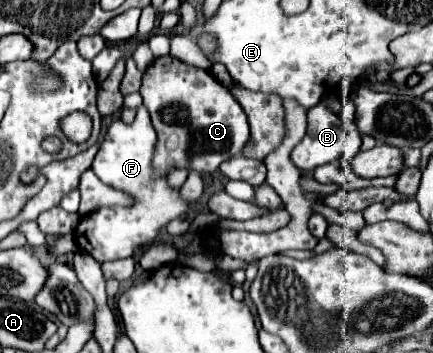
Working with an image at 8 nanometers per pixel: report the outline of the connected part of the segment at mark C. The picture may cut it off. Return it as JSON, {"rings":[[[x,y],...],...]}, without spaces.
{"rings":[[[173,56],[157,58],[149,66],[149,70],[143,74],[141,96],[143,104],[151,114],[151,122],[157,130],[157,154],[153,162],[157,170],[161,170],[163,174],[167,174],[167,170],[171,168],[187,168],[187,170],[195,168],[199,172],[215,172],[221,162],[241,152],[245,142],[249,140],[247,116],[241,110],[239,102],[229,94],[229,90],[207,70],[189,66]]]}

